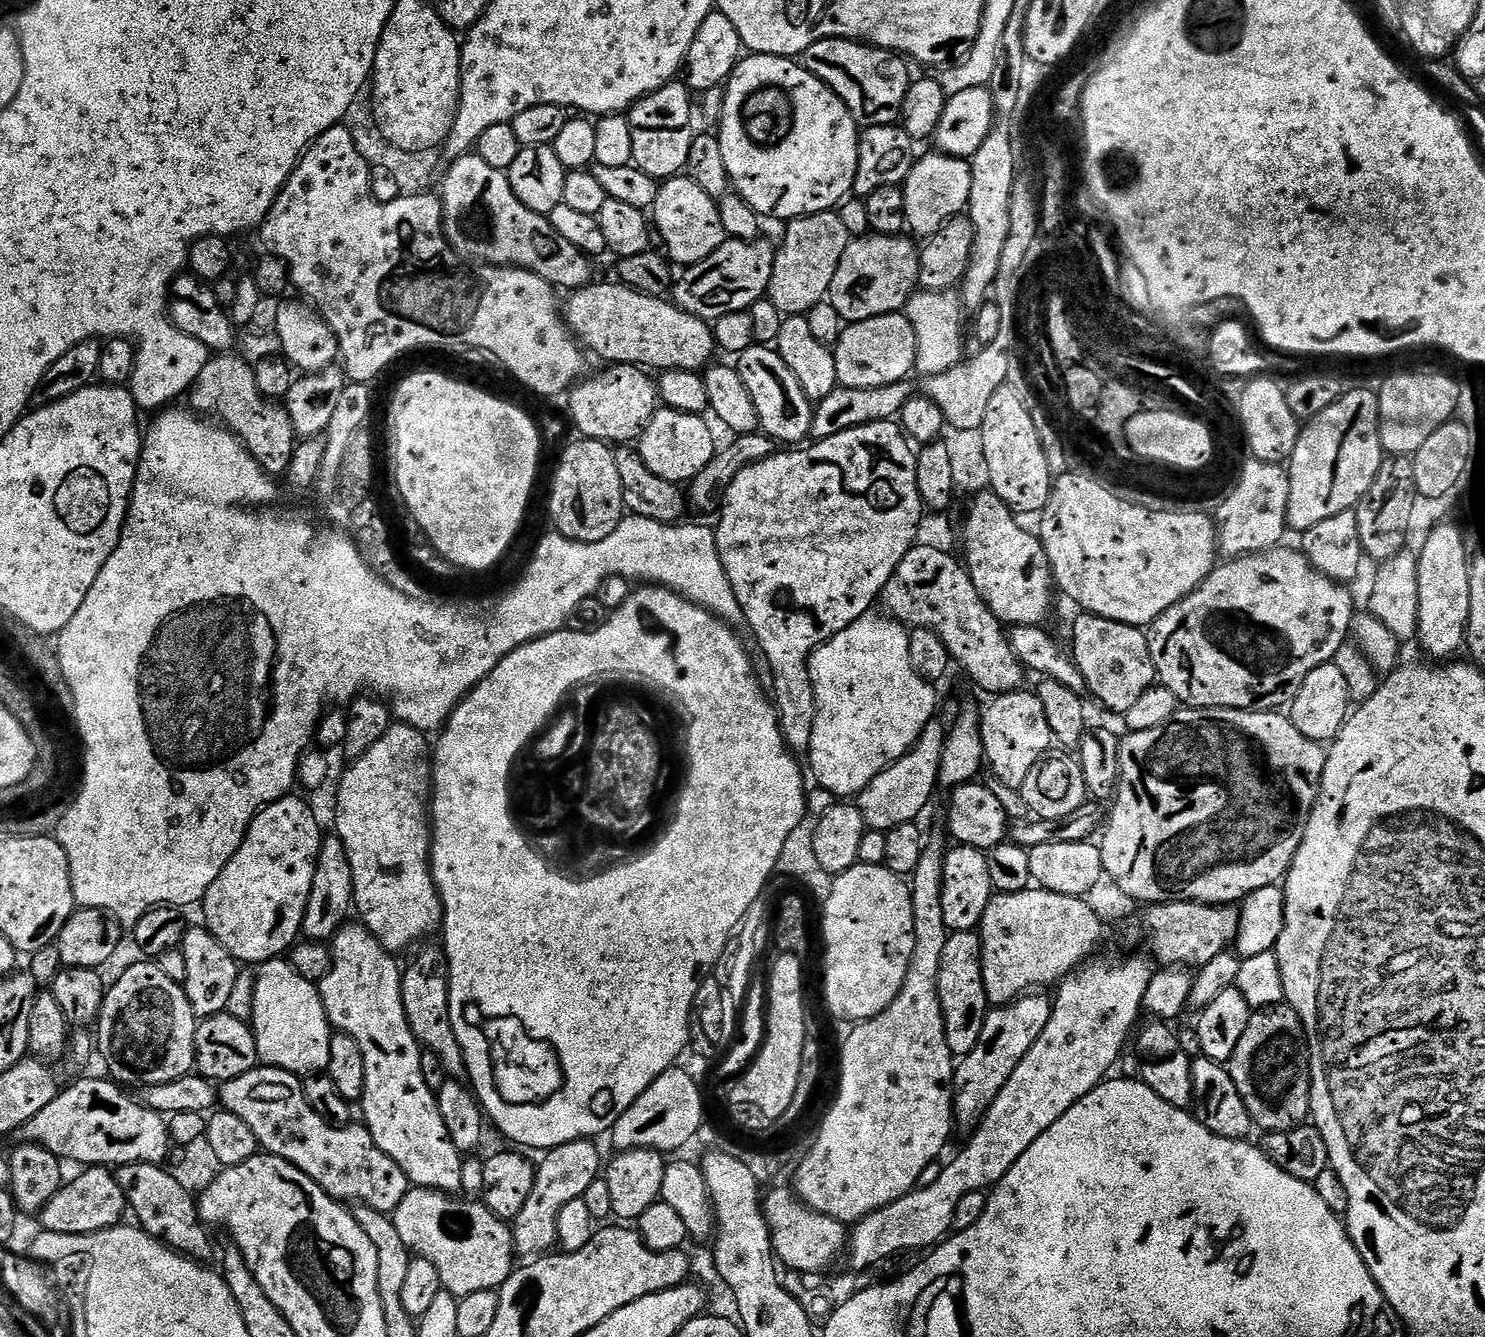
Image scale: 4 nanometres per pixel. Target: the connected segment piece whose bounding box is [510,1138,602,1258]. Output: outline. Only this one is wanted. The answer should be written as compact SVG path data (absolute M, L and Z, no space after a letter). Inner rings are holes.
M591 1139L566 1142L562 1146L554 1146L543 1153L544 1156L536 1164L536 1177L534 1178L534 1190L530 1190L530 1198L526 1198L526 1206L522 1206L521 1212L511 1221L512 1246L515 1255L520 1258L539 1258L551 1253L558 1244L558 1214L562 1214L562 1206L583 1198L590 1182L601 1179L602 1160L600 1164L600 1152L595 1148Z

